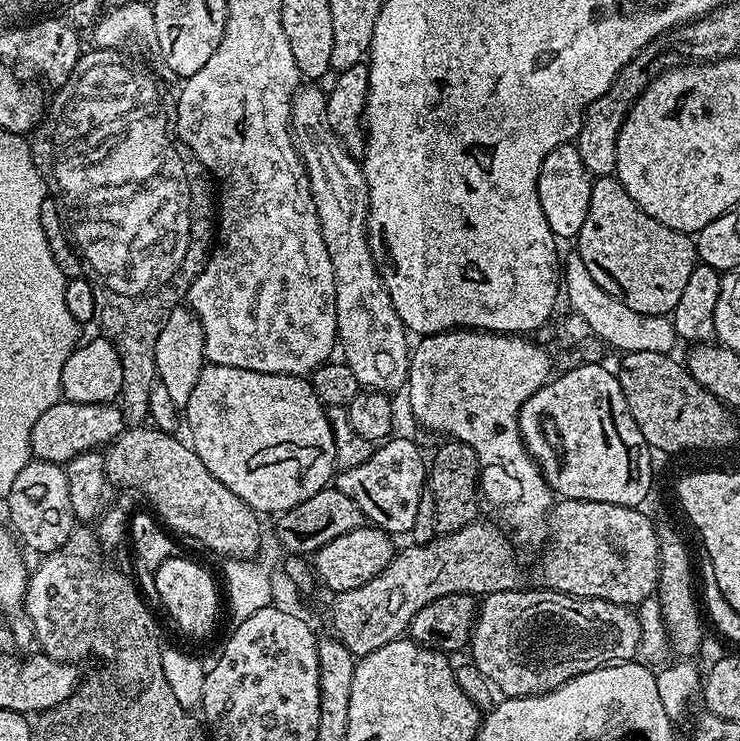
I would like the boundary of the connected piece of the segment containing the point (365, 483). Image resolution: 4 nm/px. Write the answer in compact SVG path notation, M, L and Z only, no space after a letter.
M396 434L372 451L362 466L354 466L354 470L345 472L337 471L334 486L342 490L346 498L354 498L354 502L358 502L365 521L389 534L408 534L417 517L418 502L426 489L426 456L424 460L414 441Z

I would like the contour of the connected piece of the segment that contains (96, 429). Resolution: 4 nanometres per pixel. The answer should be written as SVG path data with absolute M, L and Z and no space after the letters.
M61 399L38 422L30 434L32 455L37 460L51 464L65 465L70 458L83 452L95 452L103 449L124 433L124 411L115 403L110 404L75 404Z

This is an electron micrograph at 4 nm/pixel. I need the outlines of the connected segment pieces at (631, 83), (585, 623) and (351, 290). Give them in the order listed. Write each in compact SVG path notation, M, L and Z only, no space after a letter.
M659 39L650 41L629 64L622 66L622 70L618 74L618 78L614 78L610 90L606 90L606 94L602 94L602 98L595 100L586 110L582 130L574 143L578 154L582 154L582 162L586 166L589 176L595 178L615 173L618 162L618 134L626 122L632 104L643 94L648 86L648 81L654 75L651 68L655 66L656 59L660 56L660 43Z
M509 590L507 592L491 592L479 601L476 614L476 623L472 626L472 639L470 641L470 653L476 668L484 672L484 676L497 688L504 698L513 696L541 696L547 692L553 692L558 686L586 674L590 670L609 668L611 664L626 664L637 659L640 650L640 622L637 613L627 604L615 604L605 600L591 600L581 596L567 596L564 592L551 590L539 590L540 592L520 592L521 590Z
M316 86L301 87L292 97L290 129L296 153L300 155L304 172L308 175L308 189L318 214L322 242L326 242L326 250L334 266L336 334L339 351L341 353L344 351L343 363L348 364L350 370L354 370L354 378L358 378L361 389L396 394L399 388L401 391L408 383L410 333L405 328L402 318L398 318L394 310L390 294L380 276L380 269L377 268L376 260L372 257L372 247L368 245L368 183L364 177L361 161L347 152L344 143L333 134L328 119L328 101L325 93Z

